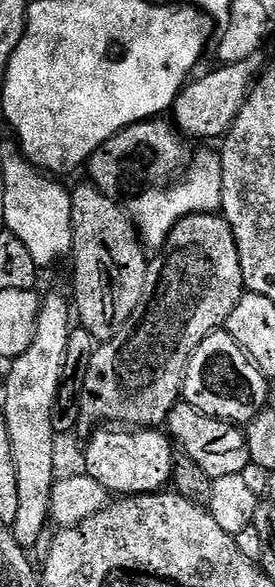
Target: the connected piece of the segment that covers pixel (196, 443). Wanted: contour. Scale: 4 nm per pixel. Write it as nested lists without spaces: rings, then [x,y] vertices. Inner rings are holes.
[[[180,400],[169,412],[165,426],[174,445],[182,453],[197,460],[197,464],[205,468],[205,472],[212,480],[243,474],[246,471],[245,468],[252,465],[245,433],[234,422],[223,422],[219,418],[211,418],[208,414],[203,414],[197,408],[190,406],[188,402]]]

